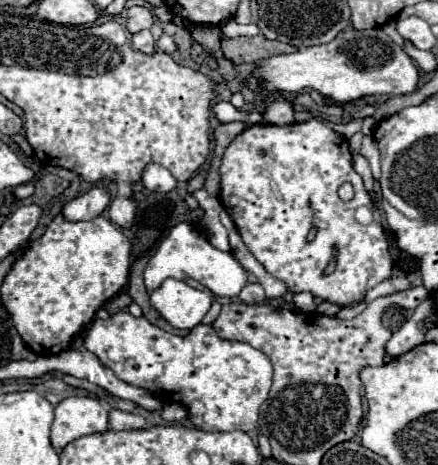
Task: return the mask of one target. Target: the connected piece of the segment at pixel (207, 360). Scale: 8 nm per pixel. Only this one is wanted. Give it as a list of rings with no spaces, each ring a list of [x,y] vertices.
[[[121,311],[121,313],[115,313],[111,315],[109,319],[95,319],[93,325],[89,327],[87,331],[87,337],[85,337],[85,349],[89,349],[91,353],[95,353],[103,365],[107,365],[121,381],[129,383],[129,385],[135,385],[135,387],[143,387],[151,393],[155,393],[157,397],[163,397],[163,399],[173,399],[173,401],[179,401],[183,405],[187,405],[189,409],[189,419],[203,431],[245,431],[245,433],[253,433],[257,429],[257,415],[259,415],[259,407],[263,405],[263,401],[267,399],[269,395],[269,389],[271,389],[271,375],[273,375],[273,369],[271,369],[271,361],[267,359],[265,353],[261,353],[259,349],[253,349],[251,345],[247,343],[237,343],[237,341],[223,341],[221,337],[217,337],[215,329],[209,327],[209,325],[197,325],[187,337],[177,337],[177,335],[171,335],[155,325],[151,325],[145,317],[133,317],[131,313],[127,311]]]

